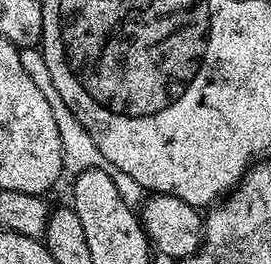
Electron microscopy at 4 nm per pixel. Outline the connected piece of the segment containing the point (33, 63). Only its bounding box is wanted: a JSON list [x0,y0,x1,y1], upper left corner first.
[20,49,146,207]

